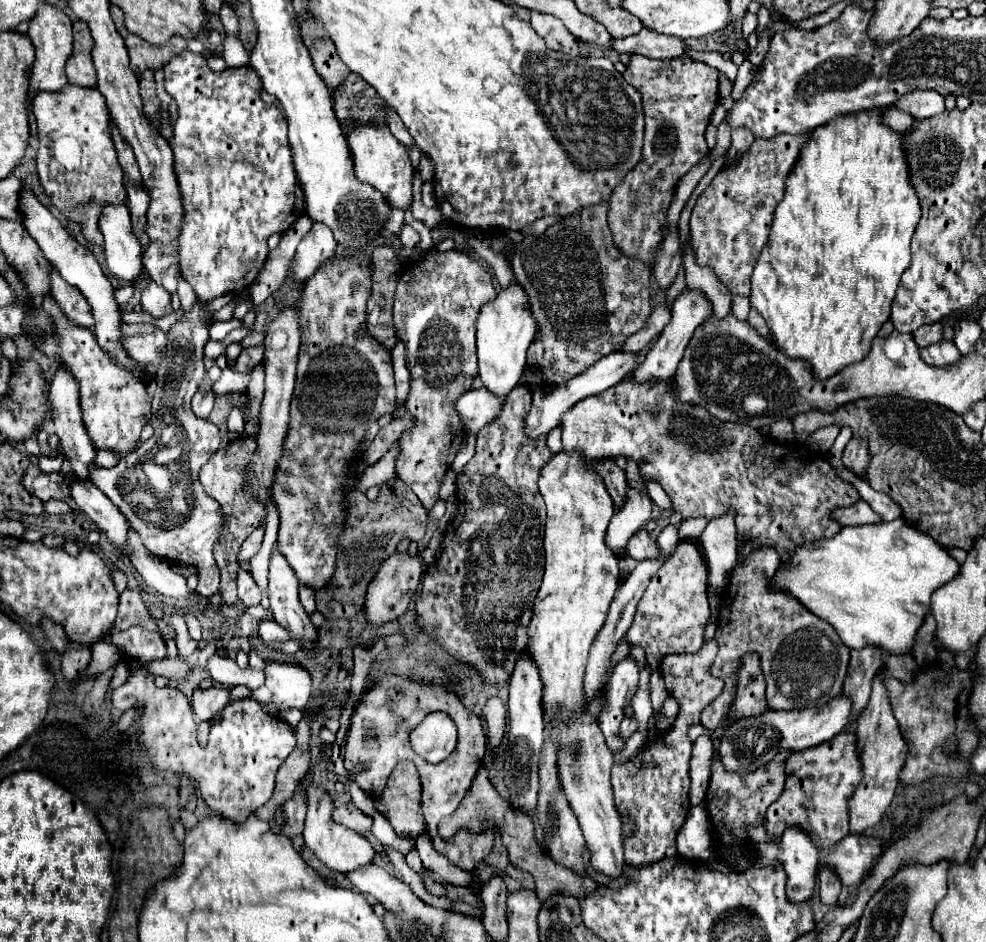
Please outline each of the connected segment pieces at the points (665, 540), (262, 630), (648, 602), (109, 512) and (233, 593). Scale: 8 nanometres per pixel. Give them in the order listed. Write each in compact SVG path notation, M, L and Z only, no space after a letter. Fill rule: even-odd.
M671 524L667 528L663 528L663 532L657 538L657 544L663 550L663 556L669 556L673 552L673 548L675 548L677 542L679 542L679 538L677 538L677 526L671 526Z
M265 620L265 622L261 622L261 626L259 626L259 636L261 636L265 642L289 640L289 638L291 638L291 636L287 634L287 628L275 624L275 620Z
M681 542L677 552L659 568L651 578L649 588L637 604L635 620L627 632L629 644L639 644L647 652L647 664L655 670L659 660L667 654L699 652L705 638L705 624L709 618L709 600L707 600L707 566L695 542Z
M75 480L71 486L71 496L75 506L85 512L101 532L105 532L113 546L123 550L129 536L129 522L123 512L91 480Z
M243 436L239 440L225 440L221 444L219 452L215 452L215 456L201 468L201 474L199 474L199 480L205 488L205 492L221 504L221 508L227 516L227 528L225 528L223 536L219 538L219 544L215 546L215 560L221 570L221 588L219 590L223 592L223 602L227 606L233 606L239 600L237 582L235 582L239 564L237 564L235 556L241 548L241 542L265 520L263 504L259 500L255 500L255 496L251 496L251 492L247 492L247 488L243 488L243 484L245 484L243 476L247 476L247 468L251 464L251 456L255 454L255 450L257 450L255 436Z

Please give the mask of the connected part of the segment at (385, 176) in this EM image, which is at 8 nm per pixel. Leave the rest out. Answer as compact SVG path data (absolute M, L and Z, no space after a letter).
M375 124L351 128L347 142L353 152L353 166L355 166L357 180L367 182L373 188L377 188L391 208L407 210L413 200L411 196L413 166L411 166L407 148L389 132L387 126L375 126Z

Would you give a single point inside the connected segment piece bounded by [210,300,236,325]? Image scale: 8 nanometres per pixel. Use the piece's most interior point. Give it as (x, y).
(226, 313)

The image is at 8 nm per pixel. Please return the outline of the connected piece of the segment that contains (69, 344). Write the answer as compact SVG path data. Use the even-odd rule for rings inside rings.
M47 298L41 310L27 312L23 328L27 334L43 332L45 338L39 348L47 354L49 360L63 362L67 370L71 370L71 374L77 378L81 386L83 422L93 446L97 450L117 452L119 456L133 452L135 444L139 442L141 428L151 422L151 402L145 384L141 380L135 380L135 376L123 372L123 368L115 368L115 364L111 364L111 358L99 348L95 334L87 328L71 324L63 316L63 312L59 312L59 306L53 298Z

